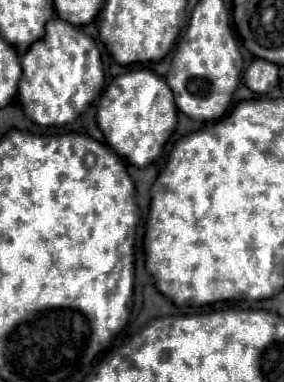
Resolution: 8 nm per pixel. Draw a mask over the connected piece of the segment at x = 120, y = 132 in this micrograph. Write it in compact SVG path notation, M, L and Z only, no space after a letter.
M149 68L125 72L125 74L113 78L113 82L103 92L99 106L97 106L97 124L99 124L101 132L105 134L107 146L115 154L125 158L133 166L149 166L161 154L165 142L169 140L169 136L173 134L173 130L177 126L177 108L173 102L173 92L171 92L171 88L167 88L167 82Z

